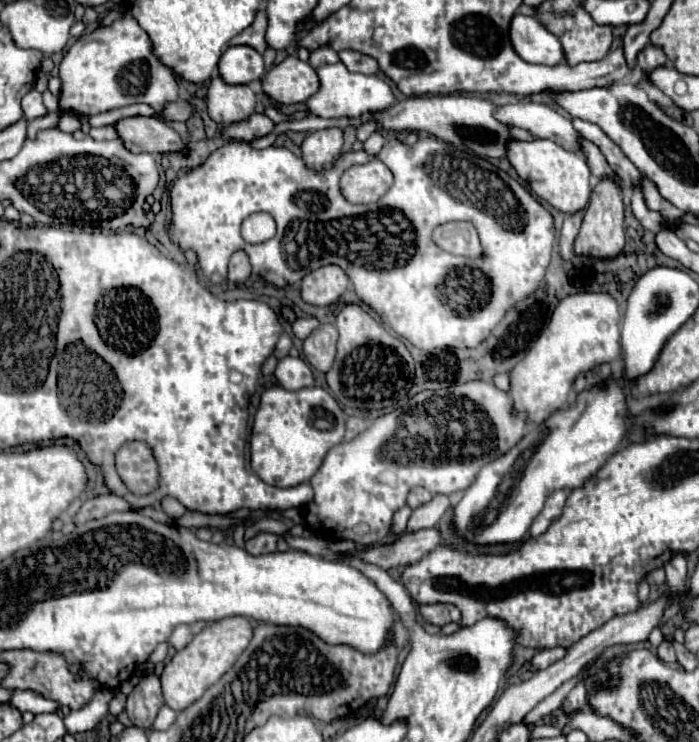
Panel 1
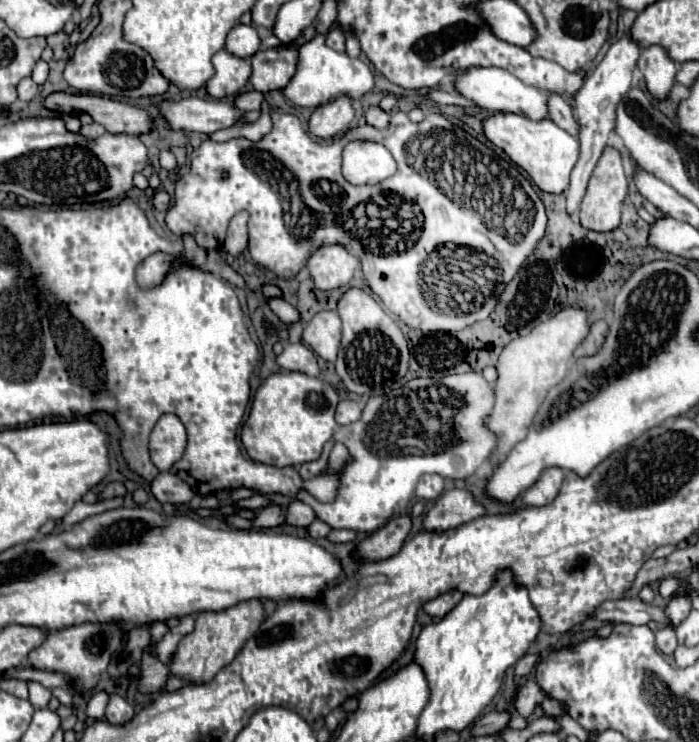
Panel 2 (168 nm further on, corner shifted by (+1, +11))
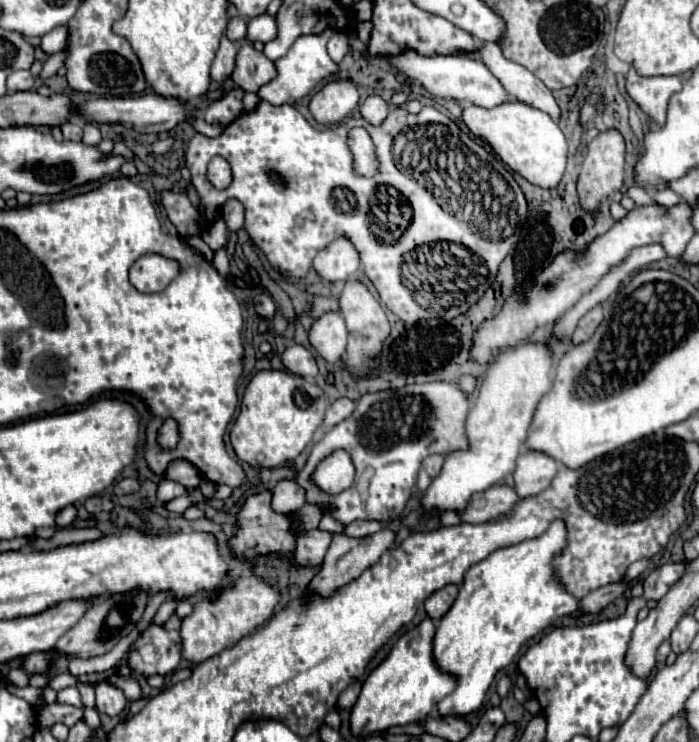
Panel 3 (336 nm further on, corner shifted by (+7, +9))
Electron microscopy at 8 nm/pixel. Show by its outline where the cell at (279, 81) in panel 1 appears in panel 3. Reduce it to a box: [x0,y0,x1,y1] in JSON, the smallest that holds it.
[231,42,277,92]

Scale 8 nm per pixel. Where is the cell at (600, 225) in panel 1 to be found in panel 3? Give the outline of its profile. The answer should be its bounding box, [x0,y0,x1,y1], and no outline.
[577,130,625,214]

